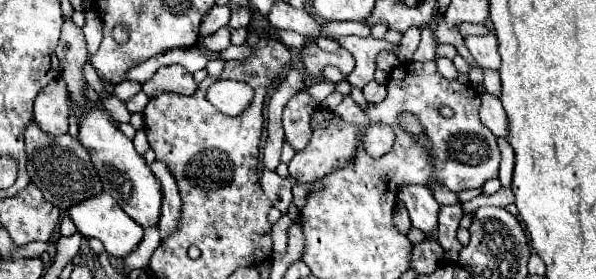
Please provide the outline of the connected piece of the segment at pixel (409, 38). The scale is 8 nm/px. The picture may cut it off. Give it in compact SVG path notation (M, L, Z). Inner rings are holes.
M411 27L404 34L400 42L397 58L401 63L412 61L413 54L419 46L421 31L417 27Z

